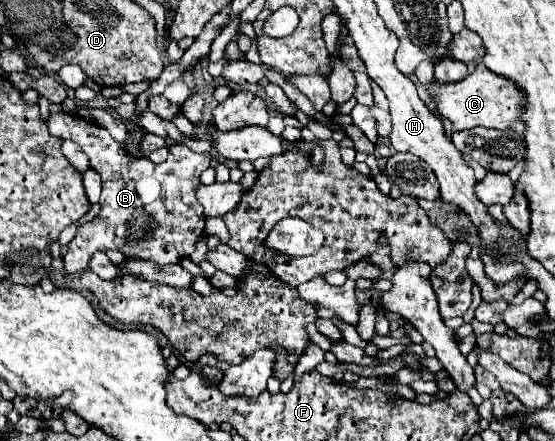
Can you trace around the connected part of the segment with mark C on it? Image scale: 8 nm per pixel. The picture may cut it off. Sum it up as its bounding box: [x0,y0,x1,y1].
[427,64,519,130]

